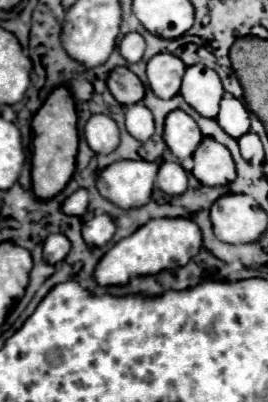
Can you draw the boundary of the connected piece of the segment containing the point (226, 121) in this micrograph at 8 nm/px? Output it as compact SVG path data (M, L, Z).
M223 98L221 100L221 110L219 110L215 120L235 140L241 138L243 134L247 134L249 126L251 126L249 110L237 98Z

